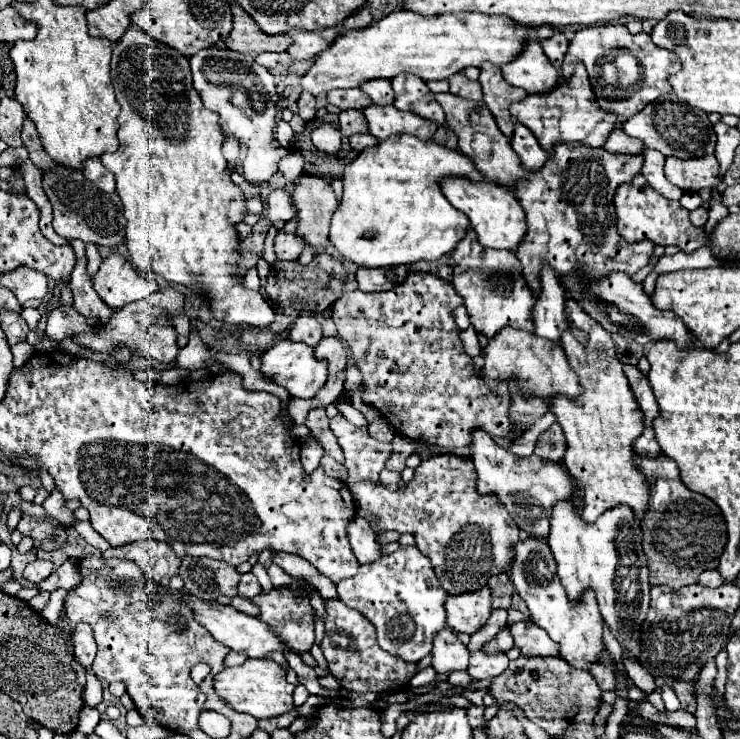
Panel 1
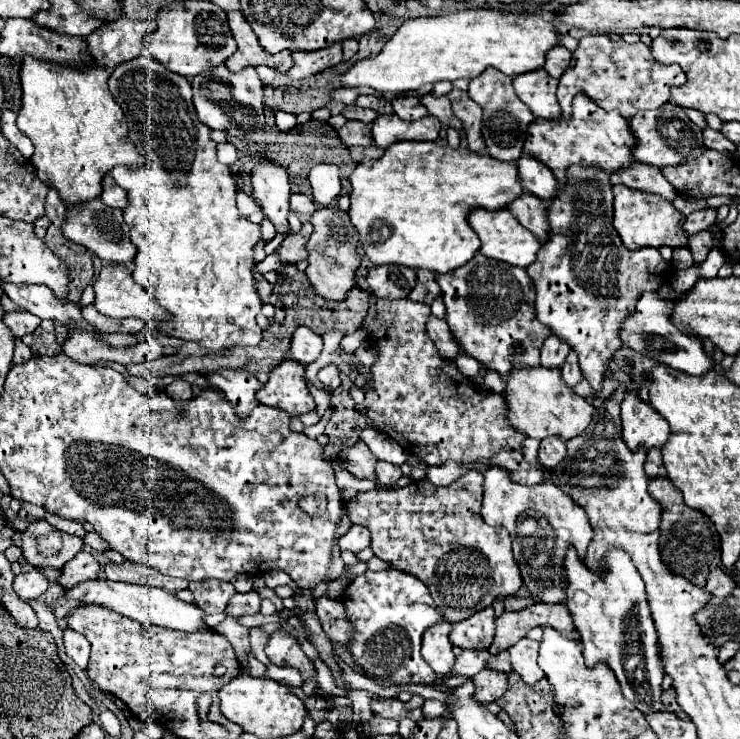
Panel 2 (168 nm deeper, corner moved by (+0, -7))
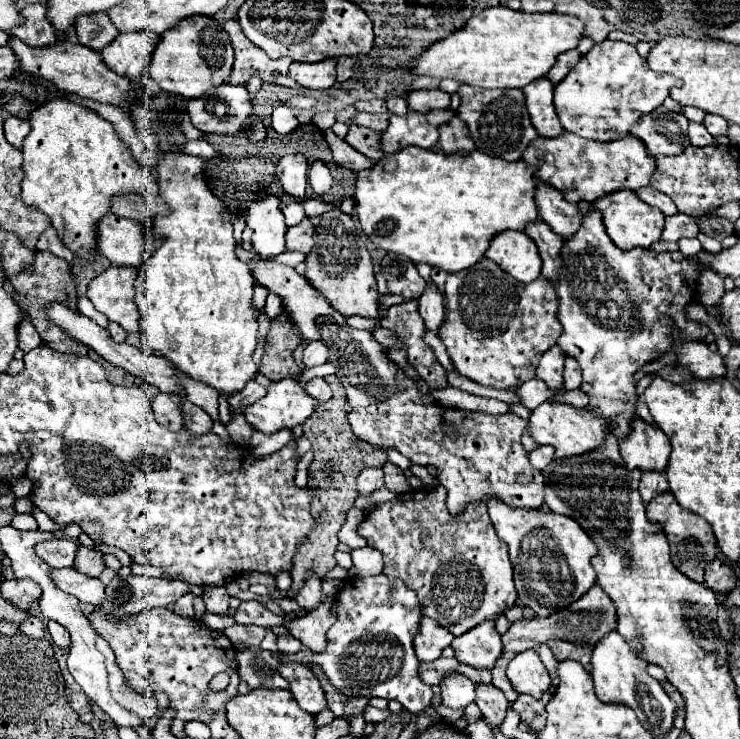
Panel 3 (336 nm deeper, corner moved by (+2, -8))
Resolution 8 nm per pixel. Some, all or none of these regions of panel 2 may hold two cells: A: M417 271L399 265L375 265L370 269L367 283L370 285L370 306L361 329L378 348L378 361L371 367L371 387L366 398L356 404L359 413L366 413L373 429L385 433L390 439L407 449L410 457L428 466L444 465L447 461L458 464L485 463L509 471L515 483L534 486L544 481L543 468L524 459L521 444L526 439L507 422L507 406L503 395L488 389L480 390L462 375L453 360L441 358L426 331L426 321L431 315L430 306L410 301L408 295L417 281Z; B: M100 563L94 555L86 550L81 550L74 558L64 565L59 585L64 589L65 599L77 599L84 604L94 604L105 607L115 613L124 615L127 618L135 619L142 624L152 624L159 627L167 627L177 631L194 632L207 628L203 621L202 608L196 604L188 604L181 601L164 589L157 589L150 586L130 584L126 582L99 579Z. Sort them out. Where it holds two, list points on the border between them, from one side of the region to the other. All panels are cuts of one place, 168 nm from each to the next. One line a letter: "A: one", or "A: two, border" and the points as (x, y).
A: two, border (372, 294), (389, 299), (406, 298)
B: two, border (97, 578), (79, 582), (65, 591)

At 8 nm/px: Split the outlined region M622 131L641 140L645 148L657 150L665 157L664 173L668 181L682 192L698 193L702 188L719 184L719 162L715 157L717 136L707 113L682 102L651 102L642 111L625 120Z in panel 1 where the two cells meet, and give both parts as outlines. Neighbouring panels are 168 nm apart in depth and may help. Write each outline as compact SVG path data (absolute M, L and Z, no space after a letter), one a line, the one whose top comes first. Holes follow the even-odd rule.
M672 100L651 102L625 121L622 131L627 136L641 140L645 148L657 150L664 157L689 159L715 155L717 136L714 133L714 124L708 120L706 112L690 104Z
M715 155L689 159L667 156L664 173L668 181L683 193L698 193L702 188L712 189L719 184L720 169Z

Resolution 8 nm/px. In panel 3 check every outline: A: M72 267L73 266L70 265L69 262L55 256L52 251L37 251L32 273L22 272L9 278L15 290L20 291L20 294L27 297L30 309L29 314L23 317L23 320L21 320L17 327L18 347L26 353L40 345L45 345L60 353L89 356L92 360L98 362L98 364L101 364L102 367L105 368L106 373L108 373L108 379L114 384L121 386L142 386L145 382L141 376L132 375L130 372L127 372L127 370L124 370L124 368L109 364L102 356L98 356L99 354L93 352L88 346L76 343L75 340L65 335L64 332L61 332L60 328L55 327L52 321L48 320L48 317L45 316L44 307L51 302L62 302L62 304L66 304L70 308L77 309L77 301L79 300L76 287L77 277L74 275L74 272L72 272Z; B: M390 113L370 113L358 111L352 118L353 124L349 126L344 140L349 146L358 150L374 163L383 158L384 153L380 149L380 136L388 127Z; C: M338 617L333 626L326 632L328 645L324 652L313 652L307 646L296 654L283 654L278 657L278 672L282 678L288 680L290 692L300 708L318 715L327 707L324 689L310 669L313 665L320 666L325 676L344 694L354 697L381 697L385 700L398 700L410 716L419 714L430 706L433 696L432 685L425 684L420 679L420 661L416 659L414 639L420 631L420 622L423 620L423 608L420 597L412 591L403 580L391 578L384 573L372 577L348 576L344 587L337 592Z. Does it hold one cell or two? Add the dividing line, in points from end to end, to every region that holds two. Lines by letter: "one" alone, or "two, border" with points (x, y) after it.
A: two, border (28, 316), (36, 330), (43, 344)
B: two, border (353, 124), (370, 127), (380, 133)
C: two, border (278, 657), (285, 660), (299, 661), (309, 668)

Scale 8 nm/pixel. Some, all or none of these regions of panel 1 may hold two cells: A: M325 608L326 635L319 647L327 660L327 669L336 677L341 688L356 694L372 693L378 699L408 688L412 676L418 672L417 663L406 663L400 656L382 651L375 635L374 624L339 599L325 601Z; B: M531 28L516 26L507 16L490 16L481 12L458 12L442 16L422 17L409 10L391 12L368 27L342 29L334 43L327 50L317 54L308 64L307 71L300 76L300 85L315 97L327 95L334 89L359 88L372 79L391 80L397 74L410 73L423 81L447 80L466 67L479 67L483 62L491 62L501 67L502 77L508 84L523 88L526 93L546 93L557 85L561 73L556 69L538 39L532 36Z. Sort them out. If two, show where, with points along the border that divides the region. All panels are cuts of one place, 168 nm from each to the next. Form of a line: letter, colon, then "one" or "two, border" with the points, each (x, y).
A: one
B: two, border (532, 37), (521, 46), (521, 49), (512, 59), (500, 66)

